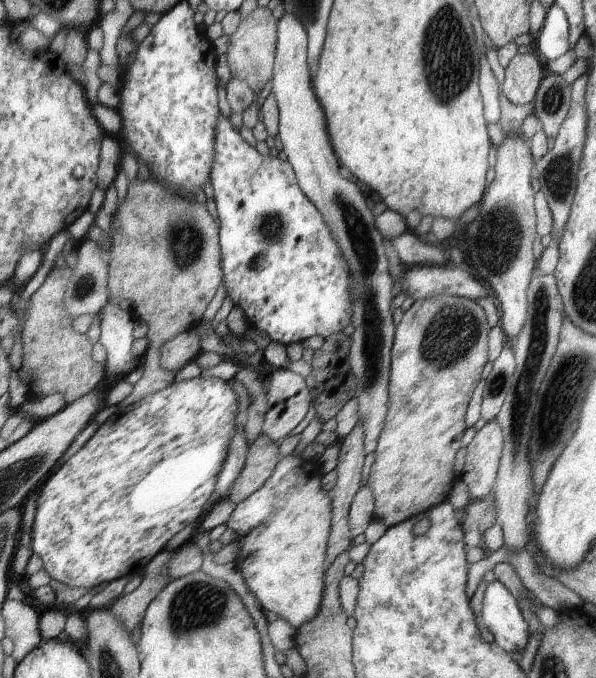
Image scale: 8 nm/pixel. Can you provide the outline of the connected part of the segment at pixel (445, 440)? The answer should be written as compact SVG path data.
M430 296L426 300L416 300L406 312L401 312L397 335L394 336L393 372L390 376L390 408L386 416L386 432L381 432L382 440L378 439L376 460L372 464L372 472L368 477L368 485L372 488L372 494L374 494L375 518L383 522L388 528L448 501L448 492L452 488L452 480L459 477L452 476L452 466L454 466L456 452L461 448L462 435L467 429L465 415L468 414L470 394L472 394L472 390L477 390L480 378L482 378L482 368L488 362L488 330L490 330L490 326L486 324L486 312L482 310L482 306L474 300L464 297Z

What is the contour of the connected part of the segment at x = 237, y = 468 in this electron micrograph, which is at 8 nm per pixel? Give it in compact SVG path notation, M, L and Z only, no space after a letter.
M242 420L238 426L236 436L233 436L233 440L230 440L225 467L222 468L222 474L218 475L217 487L214 488L212 498L210 499L212 506L220 502L220 500L228 498L230 488L232 488L234 482L236 482L236 478L238 478L238 474L244 468L249 444L241 423Z

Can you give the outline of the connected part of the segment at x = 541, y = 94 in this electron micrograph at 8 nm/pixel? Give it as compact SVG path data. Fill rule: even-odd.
M552 74L542 79L534 97L534 112L542 122L542 129L552 140L558 136L558 131L570 110L572 102L572 84L568 84L560 75Z

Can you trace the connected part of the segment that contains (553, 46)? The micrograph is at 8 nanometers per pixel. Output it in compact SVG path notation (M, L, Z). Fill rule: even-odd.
M552 3L546 14L546 20L538 34L536 46L540 56L545 60L556 60L564 56L570 50L570 28L568 14L561 5Z

